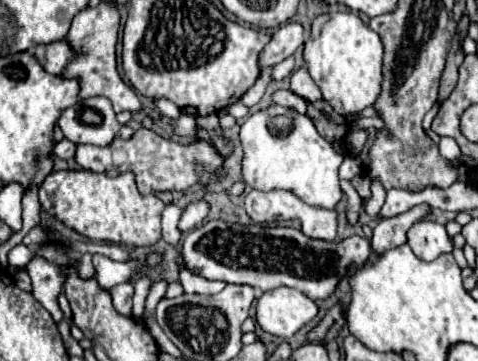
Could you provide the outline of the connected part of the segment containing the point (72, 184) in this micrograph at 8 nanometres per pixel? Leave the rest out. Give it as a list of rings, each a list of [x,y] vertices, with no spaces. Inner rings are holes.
[[[53,171],[39,187],[41,205],[77,233],[123,245],[153,245],[161,237],[163,201],[157,195],[139,195],[133,173],[107,177],[91,171]]]

